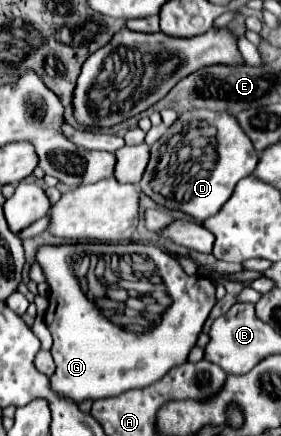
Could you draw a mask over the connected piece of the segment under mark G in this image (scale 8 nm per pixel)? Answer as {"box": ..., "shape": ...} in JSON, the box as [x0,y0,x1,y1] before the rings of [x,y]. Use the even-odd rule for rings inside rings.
{"box":[36,242,216,402],"shape":[[[132,242],[132,254],[140,254],[142,258],[150,260],[154,264],[154,272],[164,278],[164,288],[168,294],[168,306],[160,312],[160,304],[148,306],[148,310],[142,310],[142,316],[136,316],[138,312],[132,312],[126,302],[120,304],[114,298],[110,298],[110,290],[106,290],[106,300],[90,300],[86,292],[82,290],[80,278],[76,276],[72,262],[82,252],[88,252],[86,244],[58,244],[58,246],[40,246],[36,250],[36,262],[40,264],[46,282],[50,286],[50,304],[46,310],[46,326],[52,332],[54,344],[52,344],[52,358],[56,362],[56,372],[50,378],[54,384],[54,392],[66,392],[66,396],[74,396],[74,400],[82,402],[86,398],[98,400],[106,396],[118,396],[130,388],[144,388],[146,384],[154,384],[154,380],[160,380],[172,366],[178,366],[186,362],[188,352],[194,348],[198,334],[202,332],[202,326],[216,304],[216,286],[210,278],[202,274],[188,276],[180,264],[166,252],[160,250],[156,244],[140,244]],[[86,326],[88,336],[80,336],[82,328]]]}

